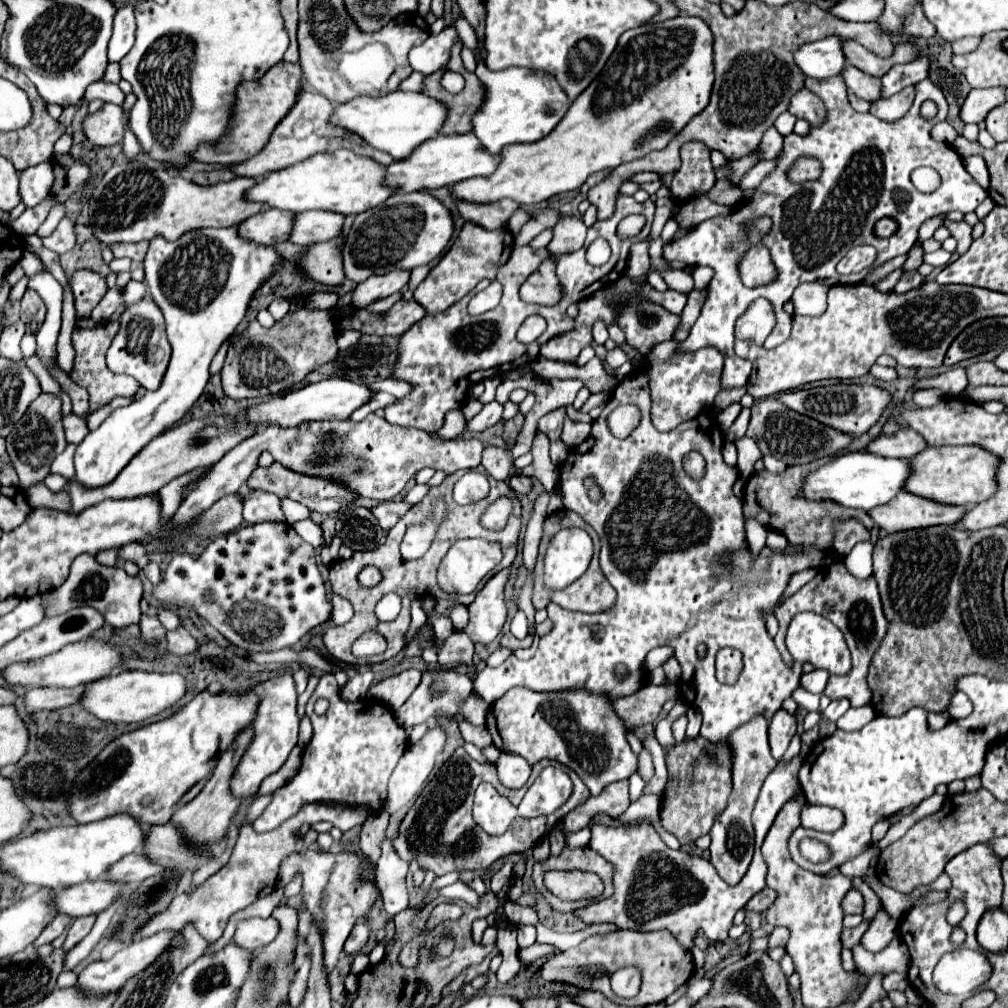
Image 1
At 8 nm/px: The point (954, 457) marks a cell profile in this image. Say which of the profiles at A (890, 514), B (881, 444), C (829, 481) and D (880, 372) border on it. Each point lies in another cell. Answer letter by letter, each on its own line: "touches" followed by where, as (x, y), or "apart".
A: touches (933, 501)
B: touches (917, 452)
C: touches (909, 476)
D: apart

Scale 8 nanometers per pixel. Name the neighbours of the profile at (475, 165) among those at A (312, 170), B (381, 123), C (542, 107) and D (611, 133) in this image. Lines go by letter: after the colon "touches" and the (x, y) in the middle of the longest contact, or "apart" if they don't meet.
A: touches (383, 181)
B: touches (417, 146)
C: touches (481, 144)
D: touches (480, 176)

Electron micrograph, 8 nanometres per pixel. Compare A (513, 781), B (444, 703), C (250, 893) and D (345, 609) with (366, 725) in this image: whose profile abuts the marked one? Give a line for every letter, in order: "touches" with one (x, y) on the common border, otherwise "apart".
A: apart
B: touches (397, 721)
C: touches (302, 808)
D: apart

